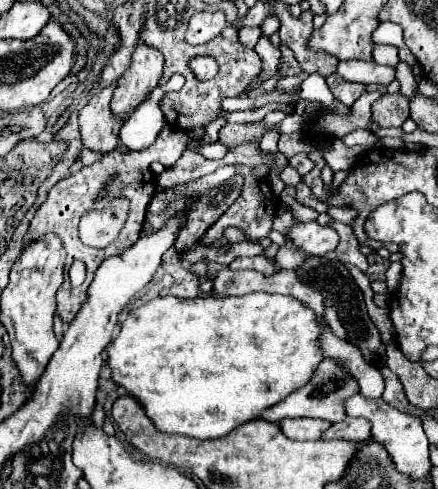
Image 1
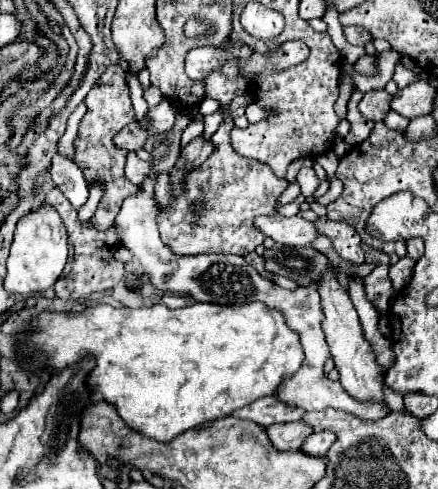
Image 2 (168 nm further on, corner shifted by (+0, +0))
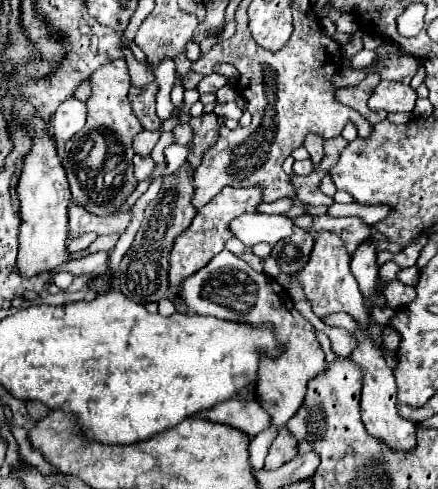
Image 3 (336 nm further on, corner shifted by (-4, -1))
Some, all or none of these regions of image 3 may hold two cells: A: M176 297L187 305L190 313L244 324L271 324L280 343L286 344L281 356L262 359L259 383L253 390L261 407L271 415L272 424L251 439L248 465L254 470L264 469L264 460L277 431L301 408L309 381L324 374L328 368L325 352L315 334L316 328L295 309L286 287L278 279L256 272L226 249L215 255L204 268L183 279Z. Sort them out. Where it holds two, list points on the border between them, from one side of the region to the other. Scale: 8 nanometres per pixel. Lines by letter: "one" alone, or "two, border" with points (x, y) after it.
A: one

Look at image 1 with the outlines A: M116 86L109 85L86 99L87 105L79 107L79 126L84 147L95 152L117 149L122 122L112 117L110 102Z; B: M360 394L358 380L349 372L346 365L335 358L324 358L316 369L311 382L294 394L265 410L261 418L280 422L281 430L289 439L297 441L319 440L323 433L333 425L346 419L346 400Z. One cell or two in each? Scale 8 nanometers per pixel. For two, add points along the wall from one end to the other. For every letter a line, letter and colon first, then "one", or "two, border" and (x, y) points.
A: one
B: two, border (279, 421), (287, 416), (309, 416), (326, 418), (333, 422)

